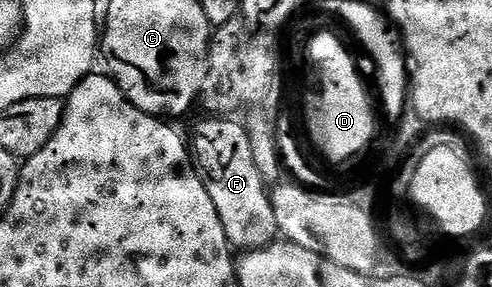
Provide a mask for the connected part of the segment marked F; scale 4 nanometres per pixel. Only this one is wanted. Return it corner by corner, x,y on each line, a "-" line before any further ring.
207,119
195,129
193,160
199,177
221,215
229,243
239,251
263,249
280,236
276,216
273,215
268,182
264,181
257,163
253,163
250,132
242,129
235,119

